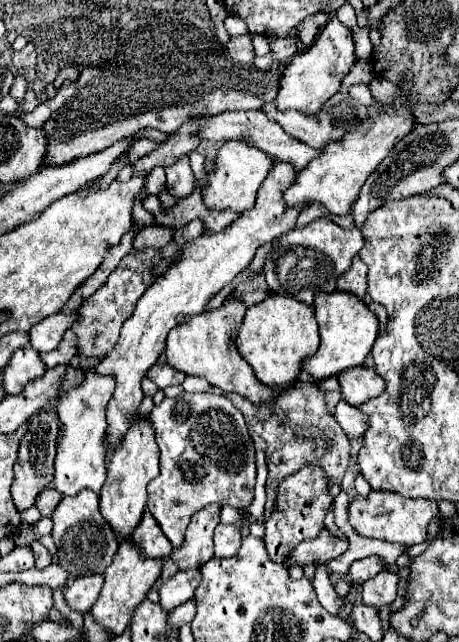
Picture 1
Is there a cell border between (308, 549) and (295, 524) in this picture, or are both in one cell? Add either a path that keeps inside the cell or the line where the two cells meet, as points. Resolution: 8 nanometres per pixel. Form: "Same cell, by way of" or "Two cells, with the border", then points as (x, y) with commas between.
Two cells, with the border (282, 563), (286, 561), (287, 556), (293, 551), (295, 546), (298, 546), (303, 540), (315, 539), (319, 536), (320, 531), (324, 529)

